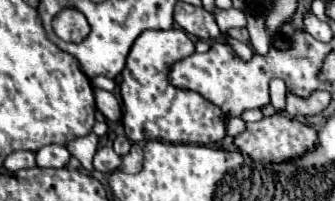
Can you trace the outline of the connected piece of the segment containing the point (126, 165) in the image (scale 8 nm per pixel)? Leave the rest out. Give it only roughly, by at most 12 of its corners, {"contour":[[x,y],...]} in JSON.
{"contour":[[132,144],[122,158],[120,170],[136,174],[142,170],[142,146]]}

